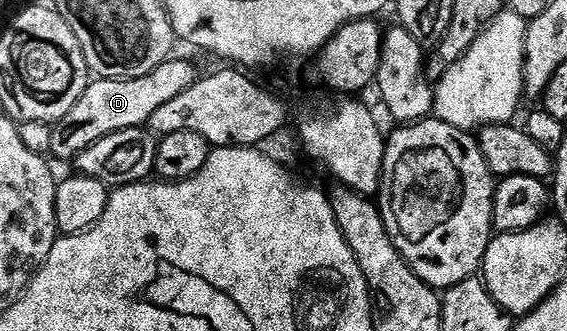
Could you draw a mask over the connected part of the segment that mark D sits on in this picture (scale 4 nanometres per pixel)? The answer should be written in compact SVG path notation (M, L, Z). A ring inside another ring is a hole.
M170 57L160 63L151 73L134 79L102 79L94 78L89 88L75 101L71 113L63 117L61 122L53 127L52 154L61 159L76 160L77 156L87 150L95 141L107 137L111 133L119 133L123 129L143 127L148 124L151 113L160 109L166 101L179 97L199 78L196 71L185 59Z

